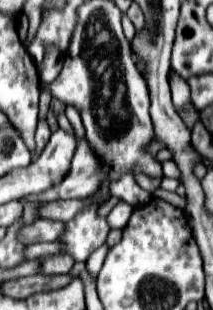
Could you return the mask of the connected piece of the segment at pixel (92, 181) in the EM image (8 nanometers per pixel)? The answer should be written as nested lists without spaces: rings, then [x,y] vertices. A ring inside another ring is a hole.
[[[79,141],[79,147],[73,155],[71,169],[63,177],[59,185],[51,185],[43,193],[37,195],[27,195],[23,201],[41,201],[41,203],[51,203],[59,199],[85,199],[95,193],[99,183],[105,179],[103,175],[103,165],[99,165],[97,157],[91,153],[87,141]]]

